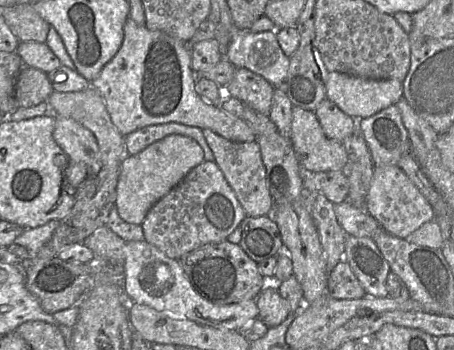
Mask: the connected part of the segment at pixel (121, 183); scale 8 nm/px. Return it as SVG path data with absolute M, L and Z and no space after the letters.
M169 135L136 155L128 155L122 161L116 188L115 206L120 218L141 225L149 209L204 160L201 146L182 135Z

